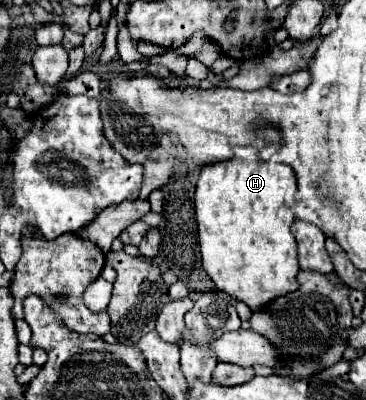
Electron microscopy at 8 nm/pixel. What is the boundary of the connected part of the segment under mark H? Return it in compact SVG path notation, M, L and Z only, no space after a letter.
M248 148L246 158L204 166L196 184L196 222L204 270L218 290L244 302L250 310L260 310L260 306L266 306L272 298L298 290L296 276L300 272L298 246L290 232L296 202L294 172L286 164L258 158L258 152L260 150Z

